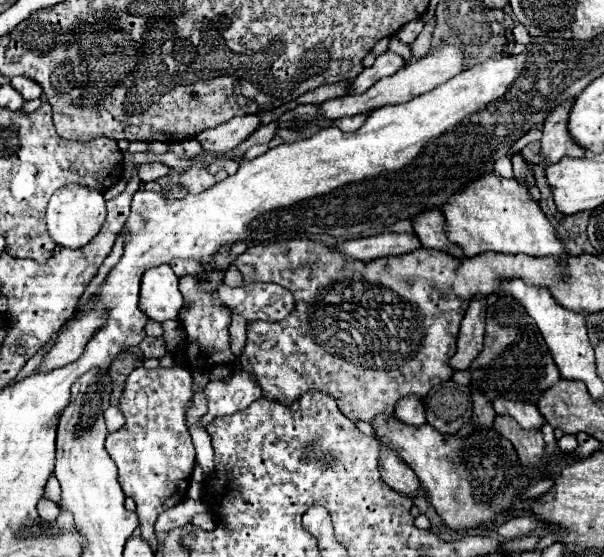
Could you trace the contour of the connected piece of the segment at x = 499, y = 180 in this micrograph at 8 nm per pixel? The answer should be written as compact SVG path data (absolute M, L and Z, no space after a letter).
M490 172L488 176L468 184L464 192L452 196L452 200L444 204L442 212L446 218L444 230L448 240L462 246L464 254L468 248L466 256L476 256L482 252L522 252L528 256L556 256L560 260L568 256L538 202L514 178L508 180L496 172Z

